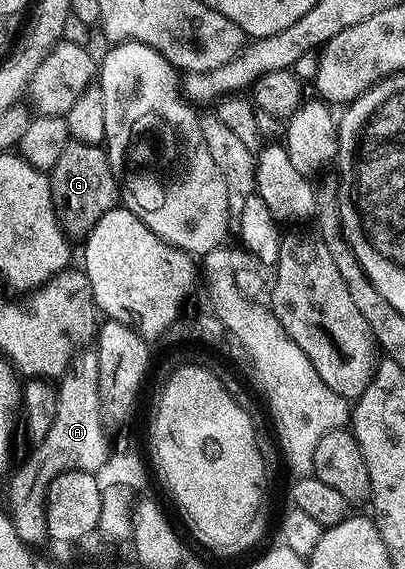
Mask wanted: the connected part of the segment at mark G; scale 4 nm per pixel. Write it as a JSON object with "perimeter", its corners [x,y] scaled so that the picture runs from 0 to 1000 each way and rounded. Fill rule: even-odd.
{"perimeter":[[[168,248],[141,288],[121,301],[121,311],[136,378],[146,383],[146,399],[168,420],[212,420],[240,387],[249,387],[259,373],[286,367],[296,353],[294,325],[264,279],[264,265],[252,255],[222,257],[207,250]]]}

